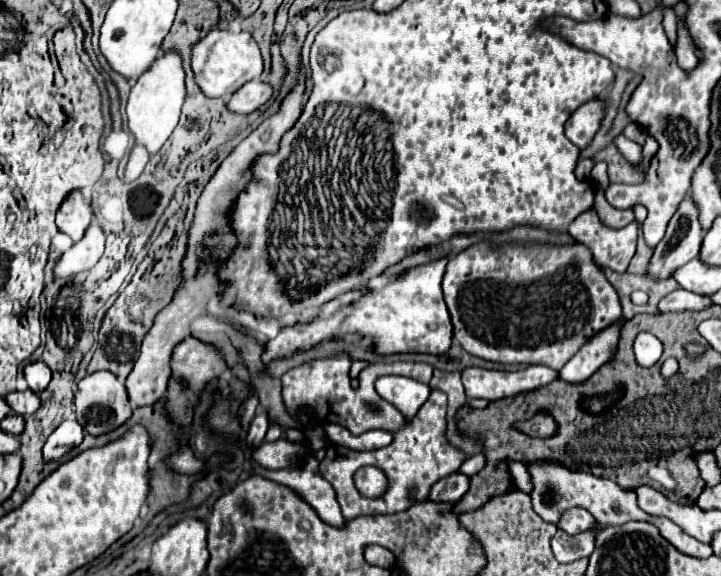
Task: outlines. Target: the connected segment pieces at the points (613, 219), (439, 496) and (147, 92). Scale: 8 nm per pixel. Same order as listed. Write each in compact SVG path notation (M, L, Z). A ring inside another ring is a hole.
M597 190L597 196L595 196L595 212L599 214L601 222L609 228L623 228L625 224L629 224L631 220L635 220L633 212L631 210L617 210L613 208L605 196L603 196L603 190Z
M455 472L455 474L435 482L429 490L427 500L429 502L457 502L467 490L469 490L469 476Z
M169 52L157 58L153 66L131 88L131 94L127 100L127 126L135 136L135 144L145 146L149 156L159 152L159 148L165 144L165 140L171 136L173 128L179 122L181 106L185 100L183 78L185 78L185 72L181 66L181 58L175 52Z

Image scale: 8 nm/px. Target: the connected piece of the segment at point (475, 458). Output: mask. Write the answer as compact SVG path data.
M473 454L473 456L469 456L469 458L461 464L459 472L473 476L473 474L477 474L483 466L485 466L485 456L483 456L483 454Z

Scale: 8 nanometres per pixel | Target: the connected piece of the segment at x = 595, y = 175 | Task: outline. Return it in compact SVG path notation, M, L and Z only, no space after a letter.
M597 162L591 171L592 180L598 183L598 188L606 189L609 186L609 178L607 174L607 166L605 162Z

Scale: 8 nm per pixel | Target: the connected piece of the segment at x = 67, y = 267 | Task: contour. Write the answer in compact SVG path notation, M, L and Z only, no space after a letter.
M91 224L87 228L85 236L59 258L59 262L55 266L55 276L69 278L73 274L93 268L103 254L103 246L105 246L105 234L103 234L101 226Z

